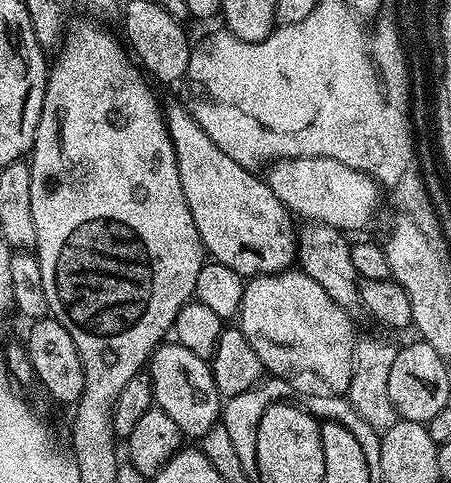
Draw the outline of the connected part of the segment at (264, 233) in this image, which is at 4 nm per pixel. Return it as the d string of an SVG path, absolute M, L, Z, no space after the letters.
M186 104L166 106L165 116L169 139L177 157L177 175L181 181L181 191L193 215L193 223L197 227L199 237L203 240L204 250L214 260L237 271L245 279L290 270L297 261L297 225L292 214L281 203L281 199L273 195L266 180L241 163L229 159L229 155L225 155L225 151L221 151L221 147L217 147L217 143L213 143L213 139L209 139L205 131L201 131L197 119L193 119Z

